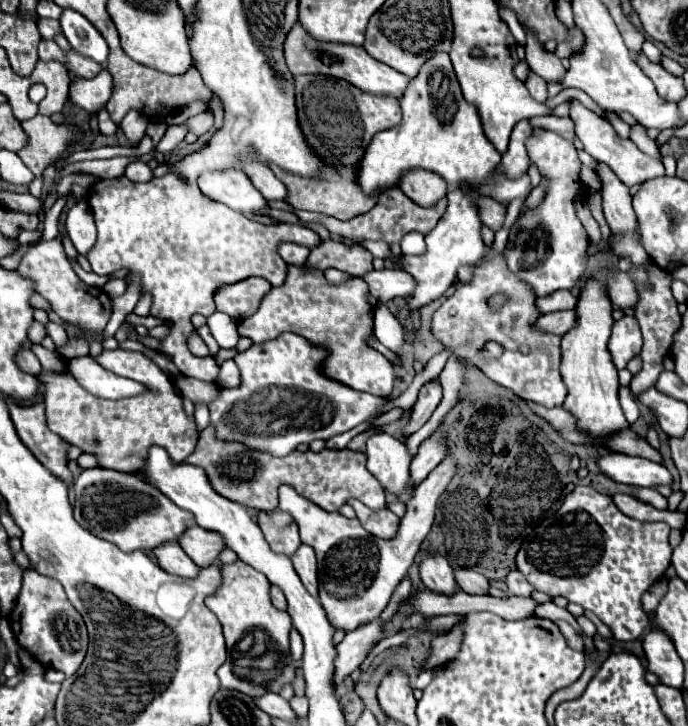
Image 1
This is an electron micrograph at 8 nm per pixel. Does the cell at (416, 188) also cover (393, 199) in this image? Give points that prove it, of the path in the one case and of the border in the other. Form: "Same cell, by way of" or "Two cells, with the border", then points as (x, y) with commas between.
Two cells, with the border (398, 188), (411, 201), (414, 201), (421, 207), (432, 207), (441, 199), (446, 198)

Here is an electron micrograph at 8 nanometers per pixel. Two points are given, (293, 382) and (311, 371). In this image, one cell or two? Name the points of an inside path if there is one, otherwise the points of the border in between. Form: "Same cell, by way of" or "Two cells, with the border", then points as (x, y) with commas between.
Same cell, by way of (296, 378)

